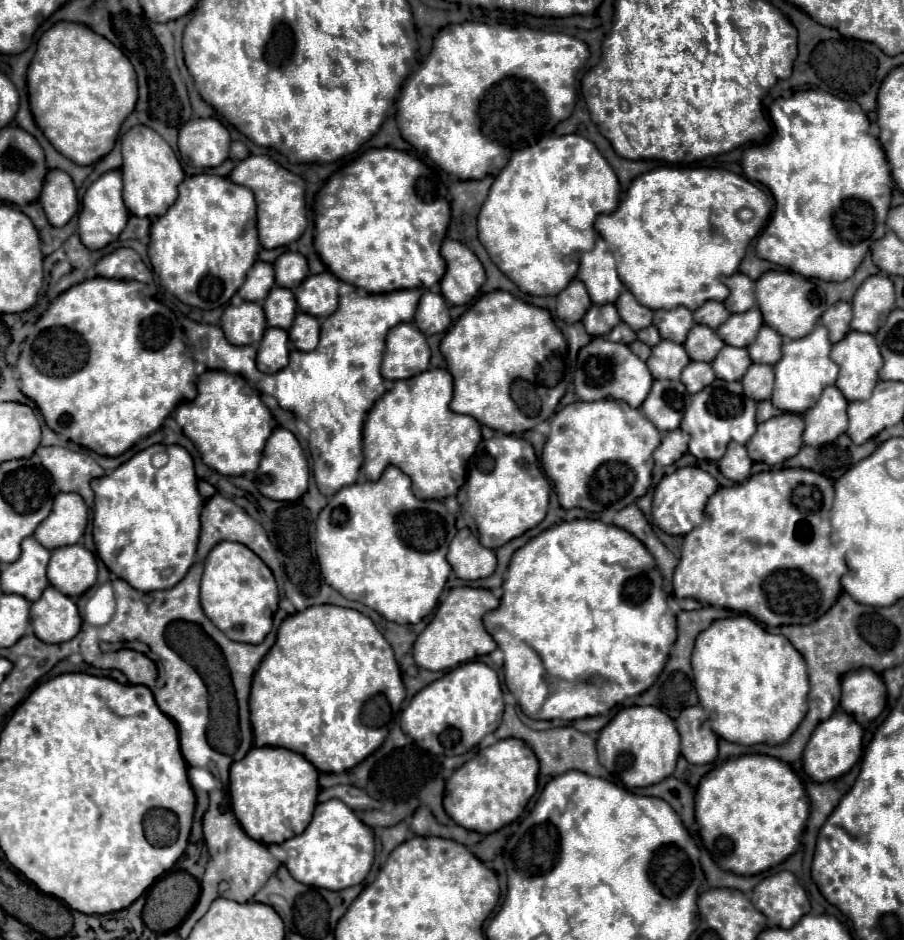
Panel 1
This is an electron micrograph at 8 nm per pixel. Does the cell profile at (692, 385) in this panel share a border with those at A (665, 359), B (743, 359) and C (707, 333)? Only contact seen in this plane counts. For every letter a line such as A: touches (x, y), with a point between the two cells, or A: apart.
A: touches (682, 369)
B: touches (713, 370)
C: touches (701, 361)

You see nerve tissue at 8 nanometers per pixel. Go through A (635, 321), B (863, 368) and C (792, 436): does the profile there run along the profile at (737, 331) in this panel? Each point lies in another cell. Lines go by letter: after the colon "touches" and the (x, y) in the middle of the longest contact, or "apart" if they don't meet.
A: apart
B: apart
C: apart

